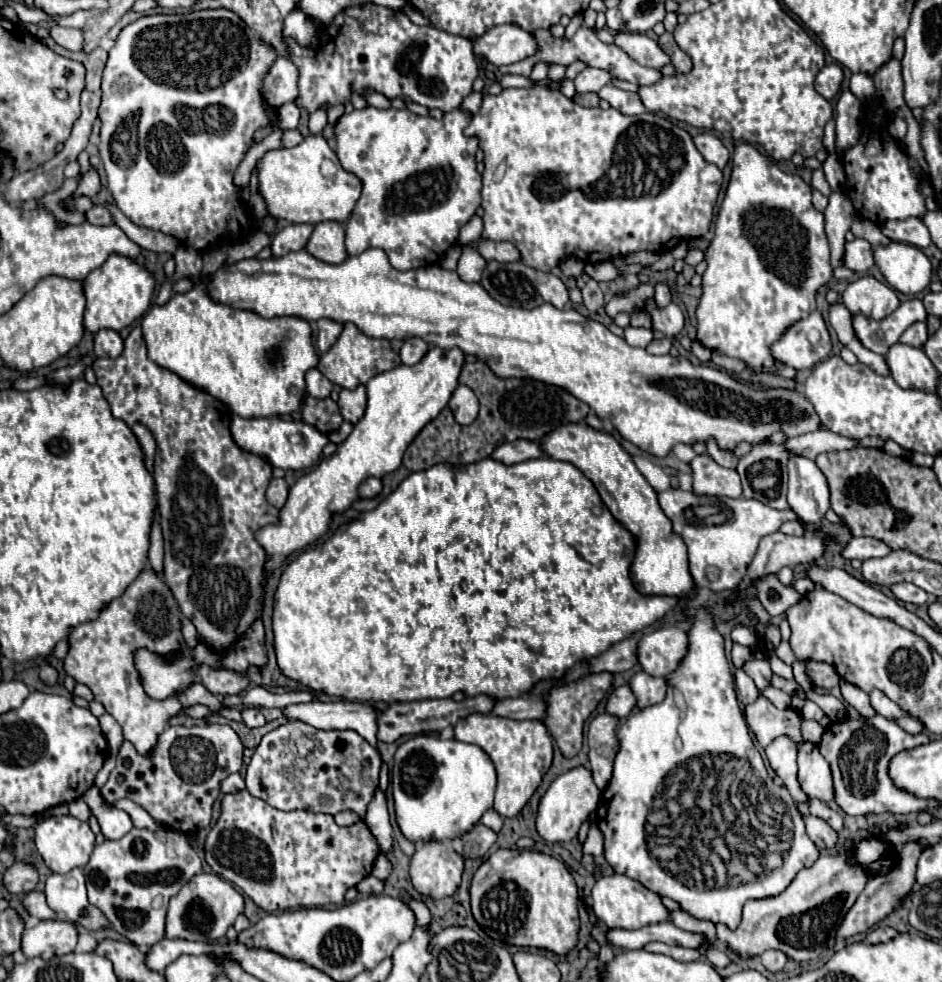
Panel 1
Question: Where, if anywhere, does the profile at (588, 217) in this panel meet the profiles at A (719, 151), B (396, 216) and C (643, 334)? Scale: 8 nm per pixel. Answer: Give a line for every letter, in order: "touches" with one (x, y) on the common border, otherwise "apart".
A: touches (704, 157)
B: touches (471, 136)
C: apart

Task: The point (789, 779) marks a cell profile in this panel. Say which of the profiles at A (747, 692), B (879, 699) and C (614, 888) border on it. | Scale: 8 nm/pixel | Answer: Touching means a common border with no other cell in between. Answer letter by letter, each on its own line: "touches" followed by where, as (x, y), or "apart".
A: apart
B: apart
C: apart

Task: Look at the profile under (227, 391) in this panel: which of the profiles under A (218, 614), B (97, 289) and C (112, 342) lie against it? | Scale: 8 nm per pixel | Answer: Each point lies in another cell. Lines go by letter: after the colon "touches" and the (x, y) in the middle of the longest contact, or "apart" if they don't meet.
A: touches (179, 375)
B: touches (145, 313)
C: apart

